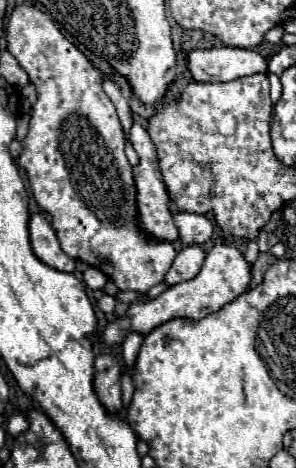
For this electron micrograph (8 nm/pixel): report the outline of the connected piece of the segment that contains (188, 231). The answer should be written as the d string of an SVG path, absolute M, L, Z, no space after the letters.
M180 212L180 214L174 214L174 222L180 230L182 244L204 244L210 240L214 230L212 222L200 214Z

